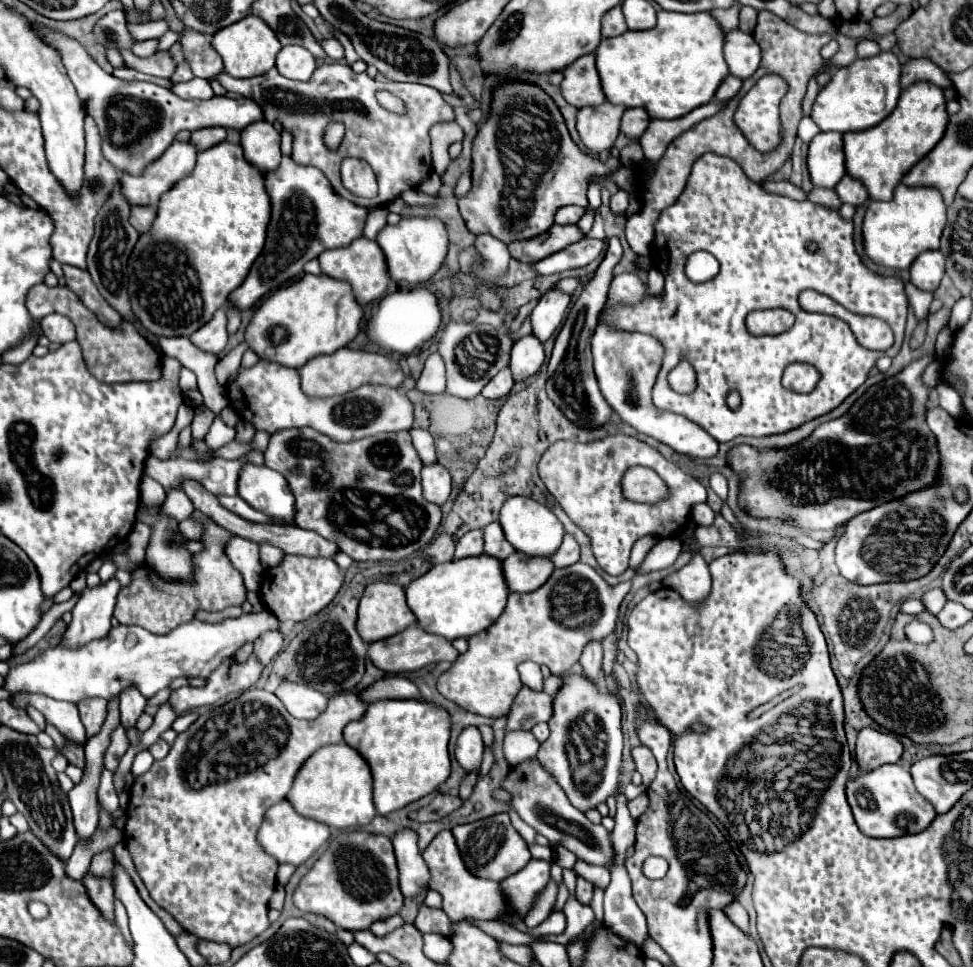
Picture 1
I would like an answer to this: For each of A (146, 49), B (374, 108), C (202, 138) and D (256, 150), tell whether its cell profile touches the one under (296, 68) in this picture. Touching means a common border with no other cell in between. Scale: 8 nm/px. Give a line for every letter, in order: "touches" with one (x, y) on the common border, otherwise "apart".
A: apart
B: touches (293, 78)
C: apart
D: apart

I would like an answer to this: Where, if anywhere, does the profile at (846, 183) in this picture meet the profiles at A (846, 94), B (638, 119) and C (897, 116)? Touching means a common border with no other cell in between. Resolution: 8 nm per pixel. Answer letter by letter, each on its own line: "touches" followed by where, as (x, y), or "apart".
A: apart
B: apart
C: touches (862, 182)

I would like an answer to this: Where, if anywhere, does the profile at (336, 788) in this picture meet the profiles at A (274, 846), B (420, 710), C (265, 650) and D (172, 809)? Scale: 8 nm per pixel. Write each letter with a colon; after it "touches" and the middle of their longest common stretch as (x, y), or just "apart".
A: touches (308, 816)
B: touches (370, 772)
C: apart
D: touches (307, 760)

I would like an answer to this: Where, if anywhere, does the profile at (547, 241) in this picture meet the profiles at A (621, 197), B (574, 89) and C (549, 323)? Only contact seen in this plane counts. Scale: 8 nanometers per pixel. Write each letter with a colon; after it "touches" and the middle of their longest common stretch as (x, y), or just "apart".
A: apart
B: apart
C: apart

